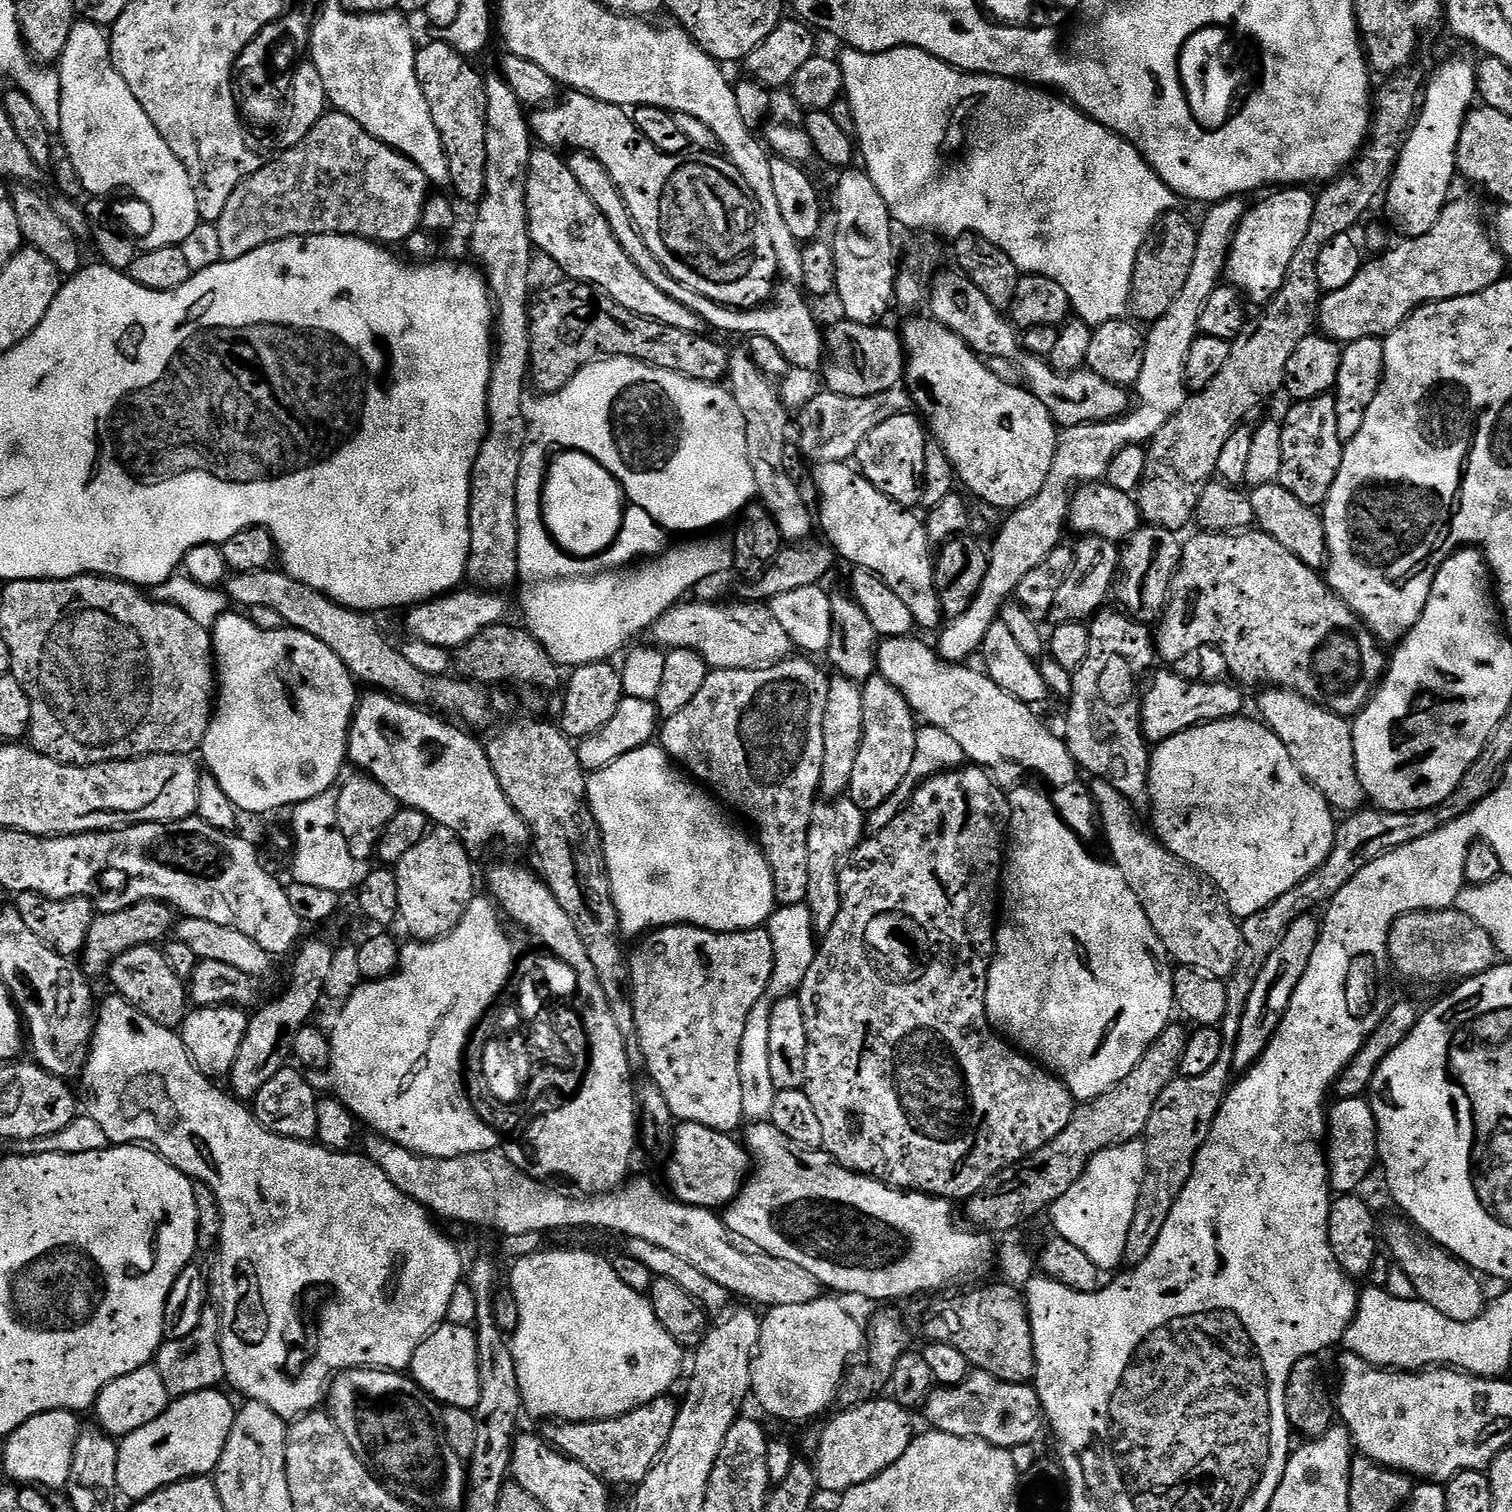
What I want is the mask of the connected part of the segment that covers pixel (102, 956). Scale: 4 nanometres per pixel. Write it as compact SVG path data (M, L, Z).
M143 900L126 910L117 912L102 912L93 919L90 930L86 934L86 940L82 949L82 967L89 977L103 977L111 968L112 963L126 950L130 950L139 944L161 943L164 935L171 933L178 923L177 913L172 905L162 900Z

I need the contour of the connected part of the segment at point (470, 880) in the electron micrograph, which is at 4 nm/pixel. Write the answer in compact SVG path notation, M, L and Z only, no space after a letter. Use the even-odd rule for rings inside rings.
M439 826L429 827L424 837L394 866L396 881L398 882L398 906L400 907L399 919L404 920L408 927L409 937L417 941L438 940L448 932L452 932L454 926L458 926L460 919L466 914L470 902L477 895L476 872L472 869L473 853L468 851L466 845L457 838L454 833Z

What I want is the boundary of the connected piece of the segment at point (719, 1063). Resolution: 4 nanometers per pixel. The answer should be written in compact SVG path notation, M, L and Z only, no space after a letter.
M670 924L649 931L640 942L633 952L631 949L628 971L632 973L634 1022L638 1022L644 1068L652 1075L651 1083L662 1090L677 1121L698 1122L710 1126L710 1130L735 1133L735 1128L745 1123L738 1070L742 1034L750 1010L767 997L774 970L774 946L768 929L761 926L745 932L712 932L692 924Z

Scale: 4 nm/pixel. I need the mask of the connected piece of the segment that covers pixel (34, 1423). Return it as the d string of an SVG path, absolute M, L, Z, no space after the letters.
M43 1412L18 1426L7 1436L4 1448L4 1472L9 1481L21 1486L39 1486L44 1490L60 1490L70 1478L74 1446L80 1436L81 1417L74 1412Z

